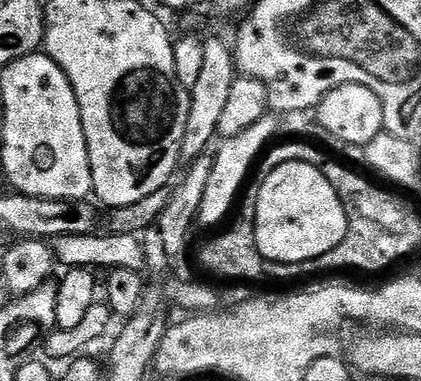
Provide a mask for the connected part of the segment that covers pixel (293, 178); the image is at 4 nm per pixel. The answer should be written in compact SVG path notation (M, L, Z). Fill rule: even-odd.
M304 160L277 164L256 188L256 245L265 261L301 264L330 254L346 238L348 210L320 168Z

